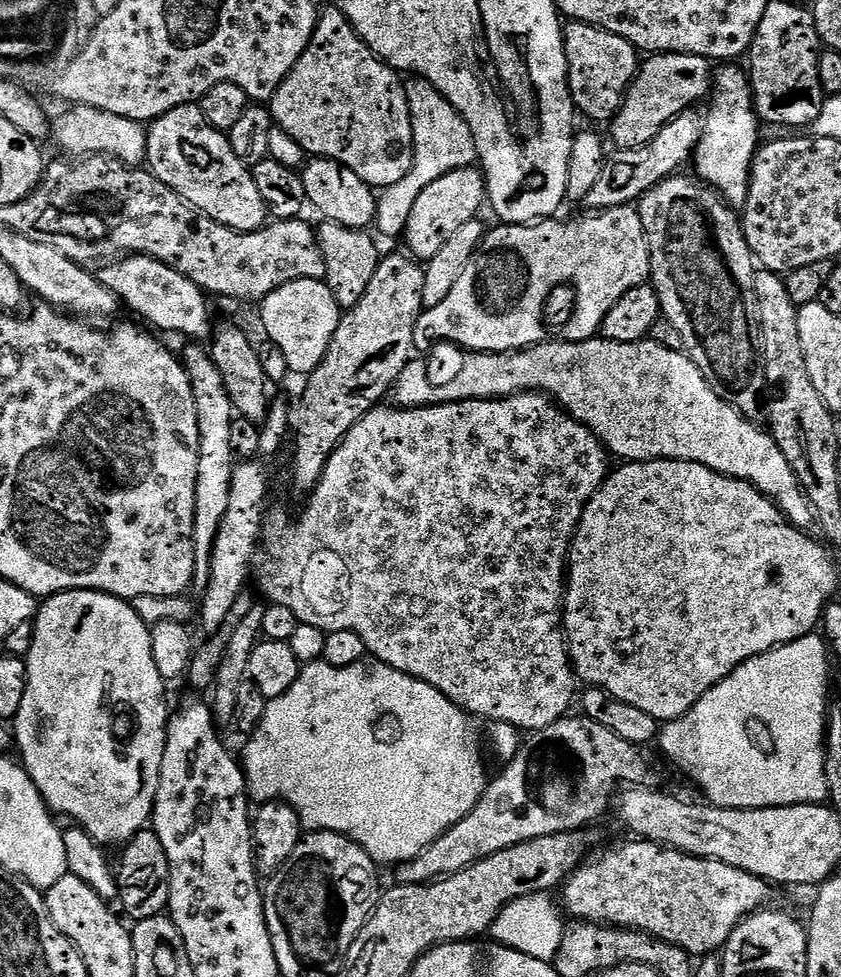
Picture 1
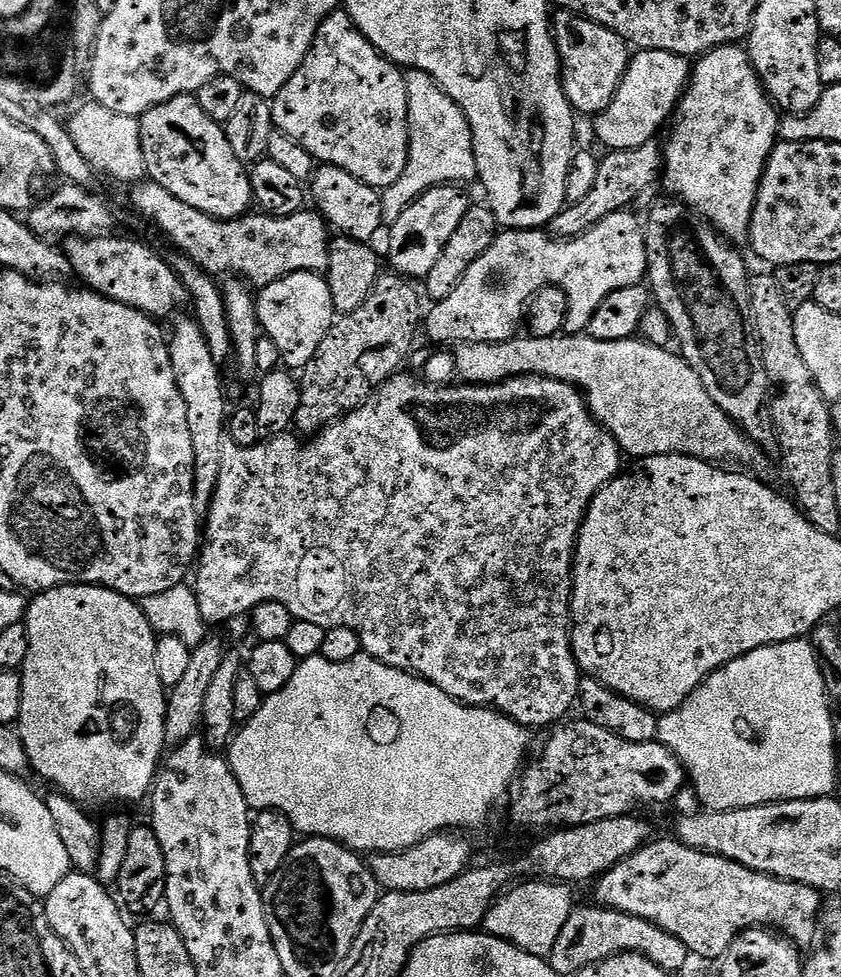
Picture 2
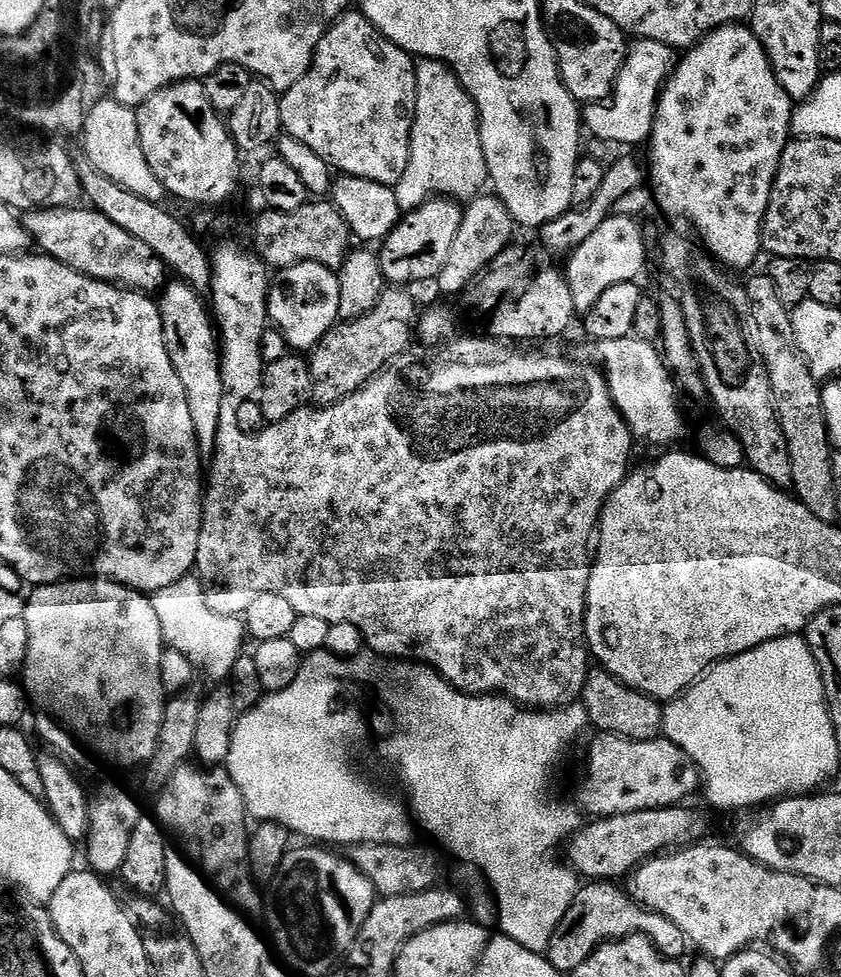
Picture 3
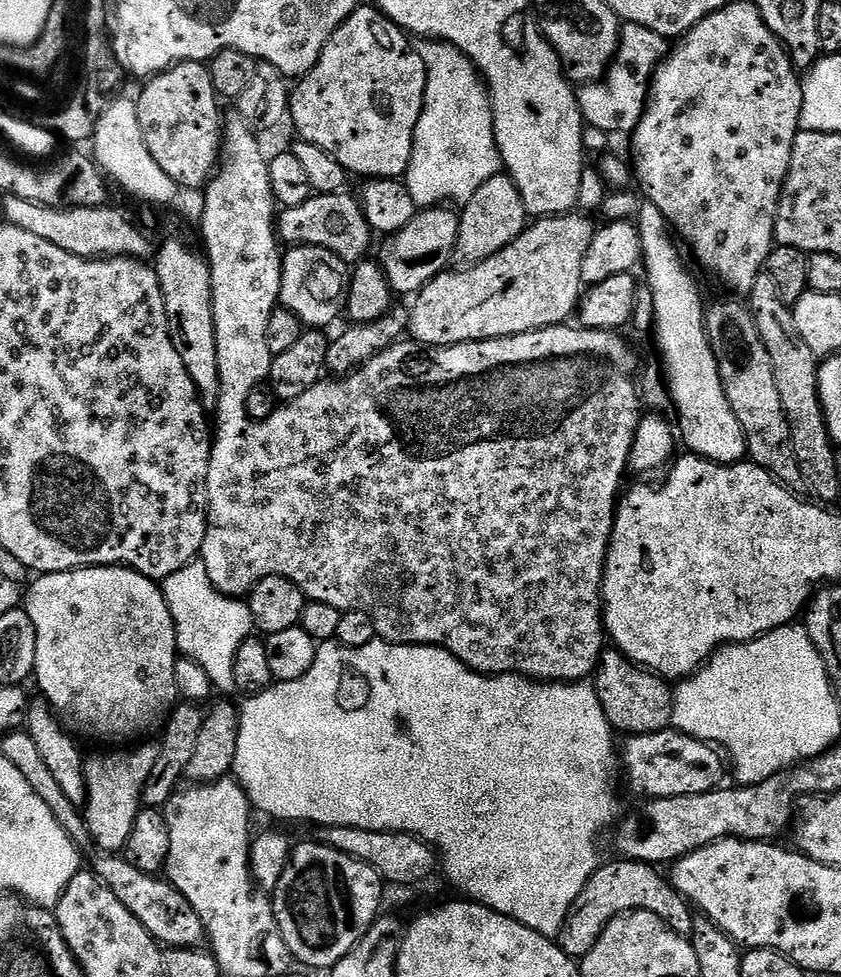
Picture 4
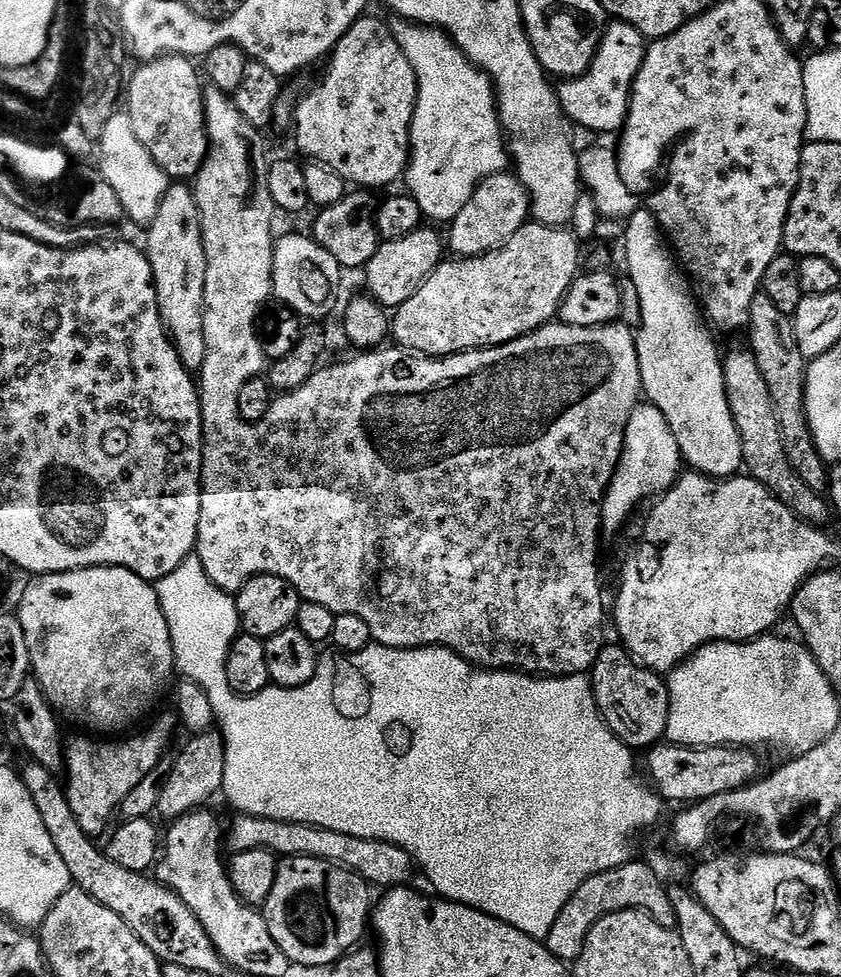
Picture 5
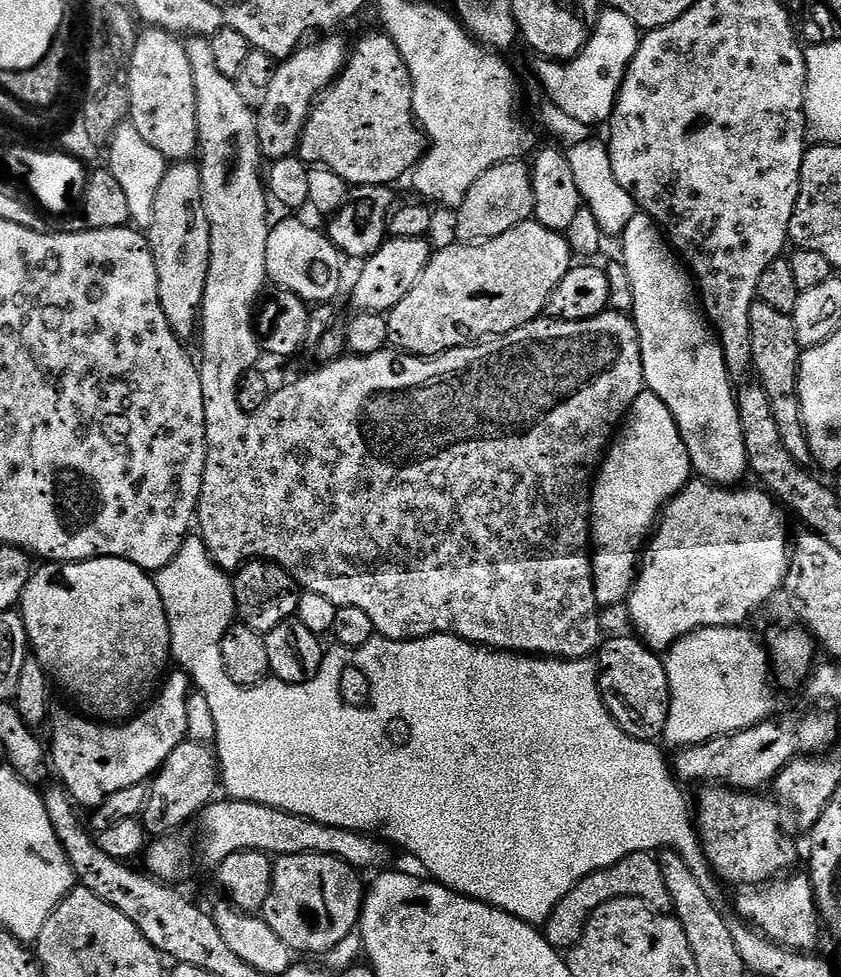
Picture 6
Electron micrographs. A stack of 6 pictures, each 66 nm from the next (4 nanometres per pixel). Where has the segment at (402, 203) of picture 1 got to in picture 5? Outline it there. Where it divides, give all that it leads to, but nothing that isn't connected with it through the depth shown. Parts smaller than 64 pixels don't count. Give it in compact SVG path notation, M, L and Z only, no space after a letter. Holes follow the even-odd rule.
M411 22L391 25L392 37L406 54L416 75L416 113L410 129L410 159L406 169L407 195L418 202L421 217L450 222L470 202L474 190L486 178L499 176L509 167L510 153L506 136L500 127L494 85L486 72L480 71L461 48L456 47L447 32Z

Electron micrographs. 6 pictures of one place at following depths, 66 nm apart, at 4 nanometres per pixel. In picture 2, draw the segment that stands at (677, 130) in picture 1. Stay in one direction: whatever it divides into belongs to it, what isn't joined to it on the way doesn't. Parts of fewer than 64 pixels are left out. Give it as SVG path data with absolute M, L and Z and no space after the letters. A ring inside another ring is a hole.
M659 139L646 142L641 148L634 150L609 151L598 166L598 179L594 181L594 190L582 198L582 202L568 204L552 220L550 228L557 237L571 238L580 236L593 228L602 218L615 212L623 212L632 204L652 183L661 179L664 170L664 153Z

